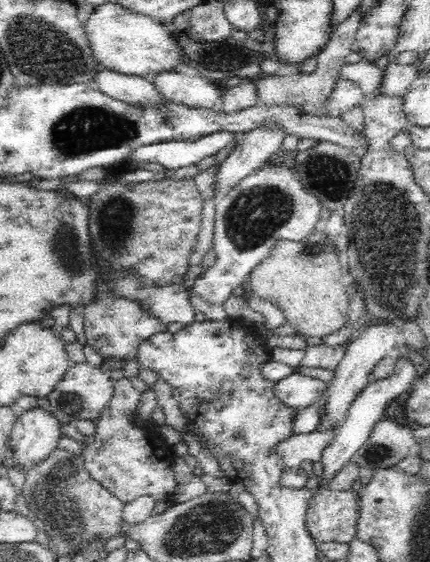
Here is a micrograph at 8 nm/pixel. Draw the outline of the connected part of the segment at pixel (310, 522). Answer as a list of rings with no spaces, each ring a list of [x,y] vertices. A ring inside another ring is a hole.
[[[320,485],[308,501],[306,531],[318,543],[350,543],[356,539],[357,504],[350,490],[334,490]]]

